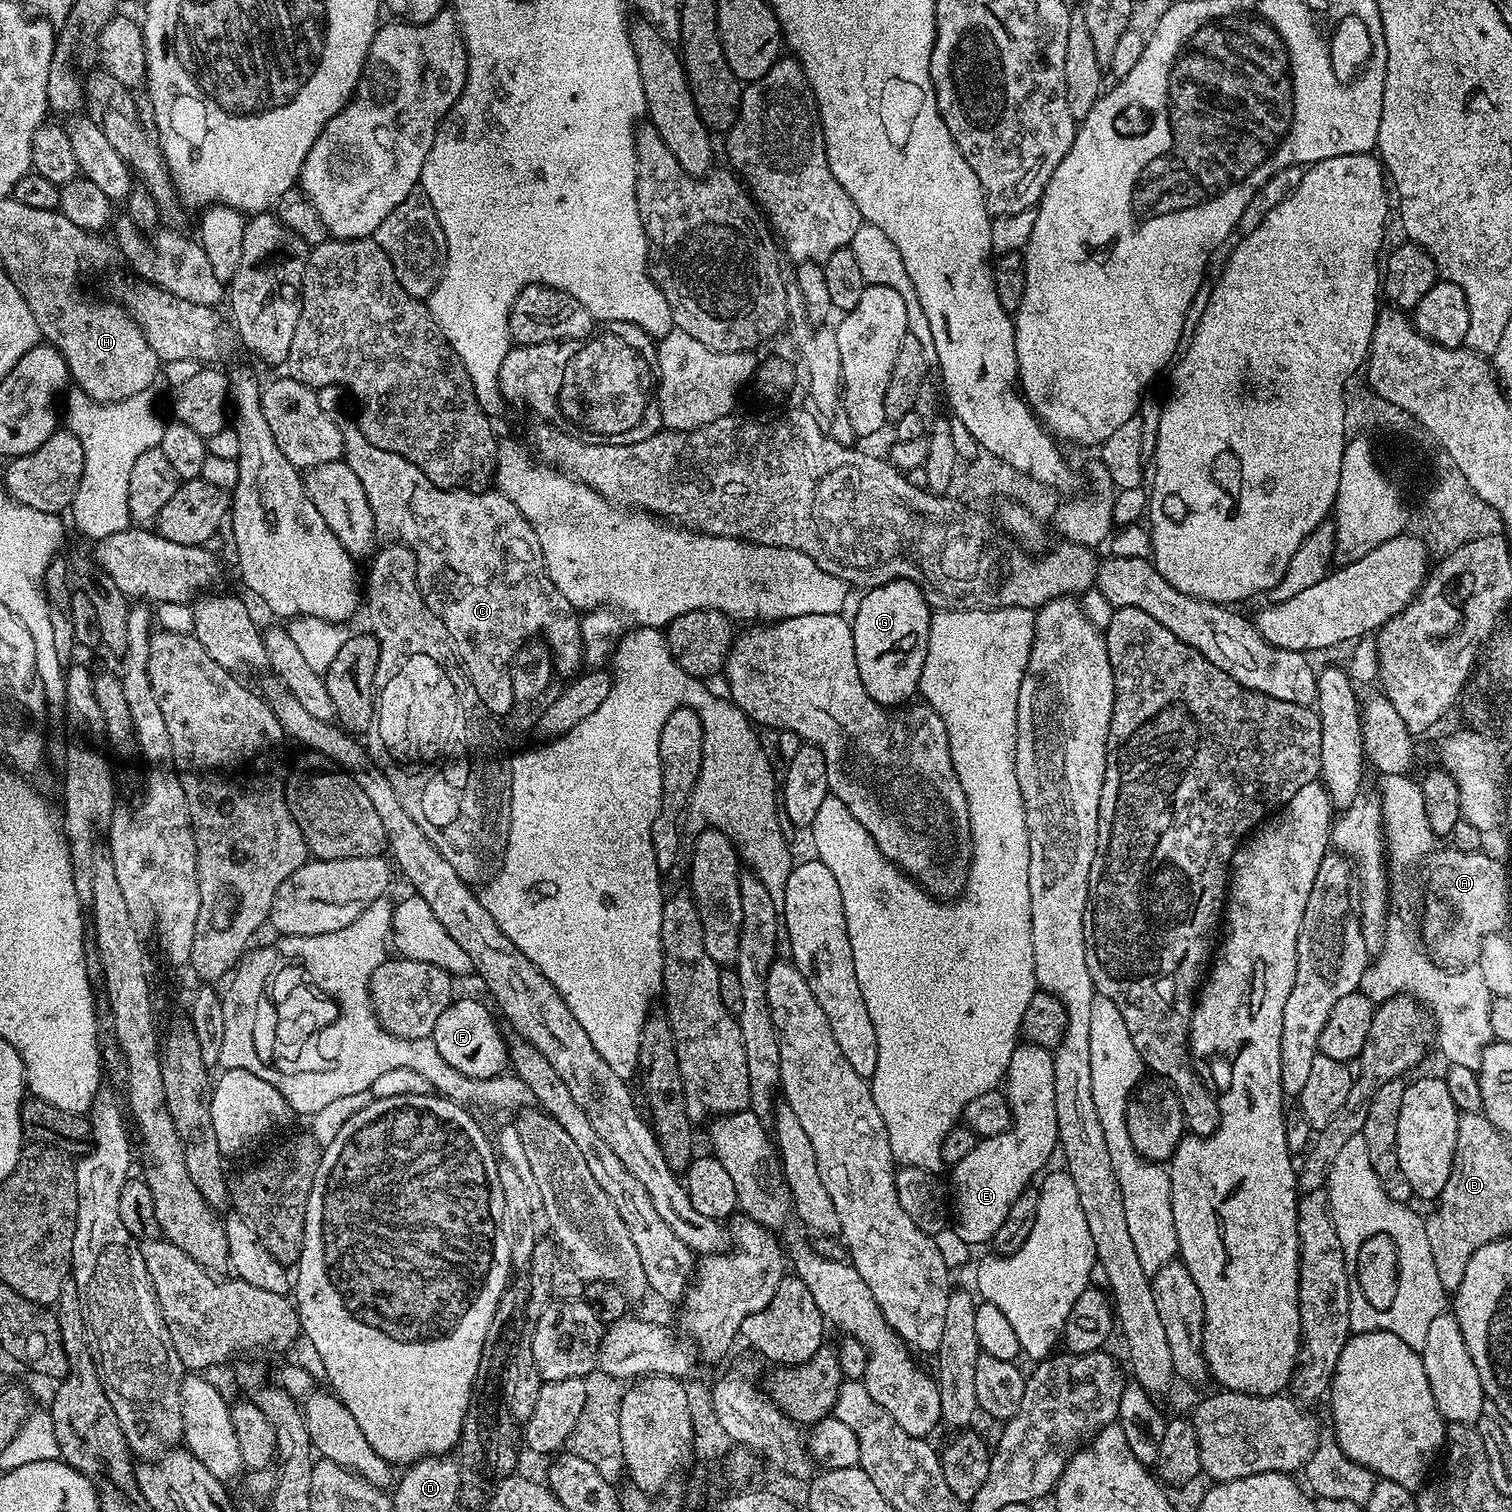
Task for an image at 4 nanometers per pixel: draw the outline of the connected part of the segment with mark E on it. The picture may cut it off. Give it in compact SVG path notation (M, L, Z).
M1027 1042L1017 1043L1011 1052L1012 1057L1009 1060L1007 1057L1006 1060L1006 1084L1008 1080L1006 1095L1012 1111L1011 1129L997 1136L985 1136L977 1139L974 1150L970 1150L970 1154L966 1154L966 1158L962 1158L962 1162L958 1162L951 1169L952 1184L956 1187L956 1196L954 1192L954 1229L958 1237L962 1238L962 1242L971 1246L987 1245L992 1236L998 1234L998 1226L1002 1226L1006 1214L1010 1214L1010 1206L1014 1206L1018 1194L1025 1192L1033 1181L1049 1167L1049 1165L1047 1166L1048 1159L1051 1158L1052 1151L1054 1153L1057 1151L1060 1139L1058 1114L1054 1110L1054 1058L1052 1052L1047 1048Z

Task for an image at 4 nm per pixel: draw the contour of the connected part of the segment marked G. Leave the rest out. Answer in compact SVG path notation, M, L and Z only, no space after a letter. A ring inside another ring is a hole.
M909 580L886 582L880 588L867 589L861 596L856 617L850 620L858 678L862 678L862 686L866 686L866 694L874 702L889 710L907 705L920 687L933 609L928 607L922 590Z

